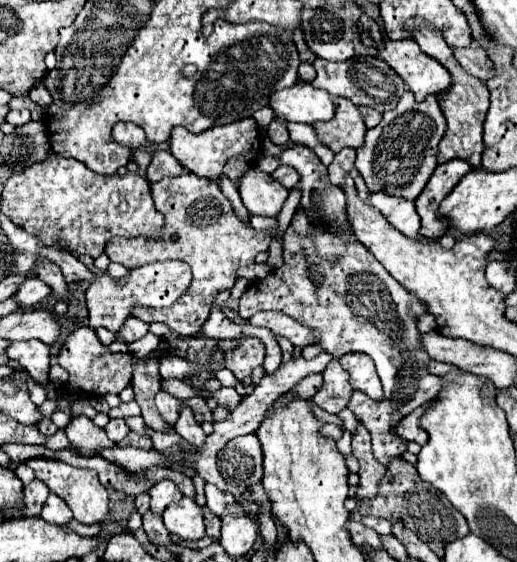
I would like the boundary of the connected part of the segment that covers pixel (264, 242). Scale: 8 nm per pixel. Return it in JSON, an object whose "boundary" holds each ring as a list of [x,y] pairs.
{"boundary":[[[190,171],[178,177],[164,177],[156,181],[152,191],[158,211],[164,213],[164,239],[114,237],[106,245],[104,253],[110,257],[110,261],[120,263],[130,271],[134,267],[142,267],[144,263],[164,259],[180,259],[188,263],[192,269],[192,283],[186,293],[168,309],[138,307],[134,317],[144,323],[164,323],[180,335],[196,335],[208,319],[218,291],[230,289],[234,285],[234,271],[238,267],[254,265],[256,253],[268,249],[270,233],[254,231],[248,223],[240,221],[218,183],[210,183],[210,179],[198,179],[198,175],[190,175]]]}

